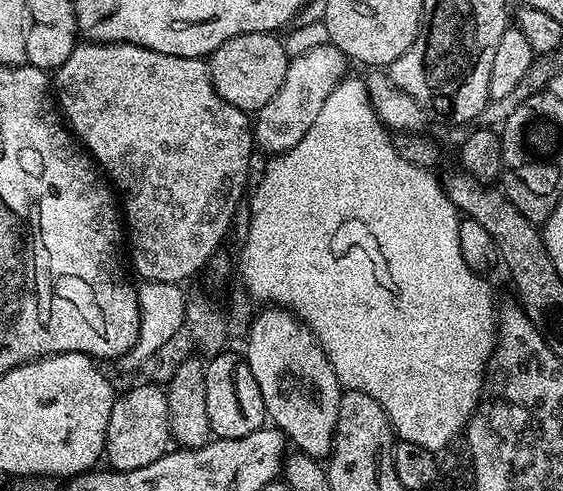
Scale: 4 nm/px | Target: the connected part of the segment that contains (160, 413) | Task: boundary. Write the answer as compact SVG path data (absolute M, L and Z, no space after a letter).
M141 383L115 399L112 418L108 418L104 456L107 461L110 459L109 467L116 472L140 470L140 466L156 462L156 458L163 456L172 444L165 387L157 383Z

